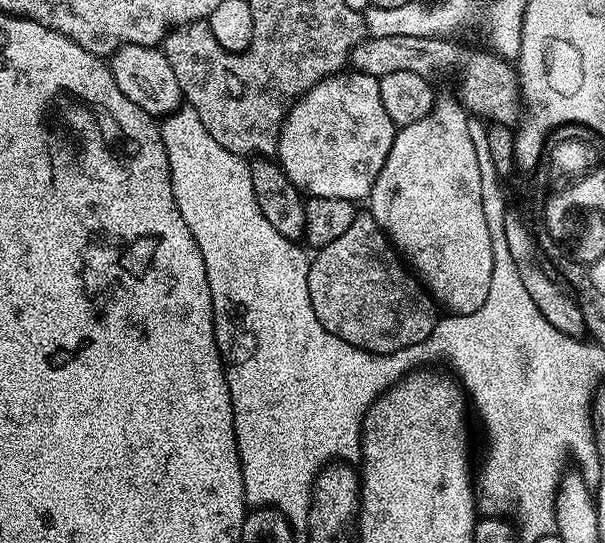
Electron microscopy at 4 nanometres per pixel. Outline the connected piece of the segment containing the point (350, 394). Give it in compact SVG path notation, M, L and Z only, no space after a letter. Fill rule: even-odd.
M181 106L169 116L163 117L160 124L162 142L166 146L166 154L170 162L170 178L174 190L174 202L178 202L178 210L190 226L190 234L194 234L194 242L198 242L198 250L202 254L202 262L206 266L206 278L210 282L210 298L212 299L212 321L216 331L216 345L224 361L224 377L230 390L232 409L234 410L234 434L242 466L242 482L244 483L244 503L253 509L276 508L293 526L303 525L308 519L308 511L312 505L312 485L316 476L336 461L356 462L361 459L360 433L364 427L364 415L368 407L380 397L381 392L393 387L405 379L413 371L418 358L417 353L392 352L388 356L377 356L375 352L367 352L361 348L350 346L350 342L342 342L330 330L318 322L318 314L314 314L314 306L310 306L310 286L308 285L309 253L304 253L299 243L290 242L266 220L258 208L258 201L251 182L251 170L241 157L234 155L226 146L218 146L214 138L202 126L202 118L194 114L194 110Z

